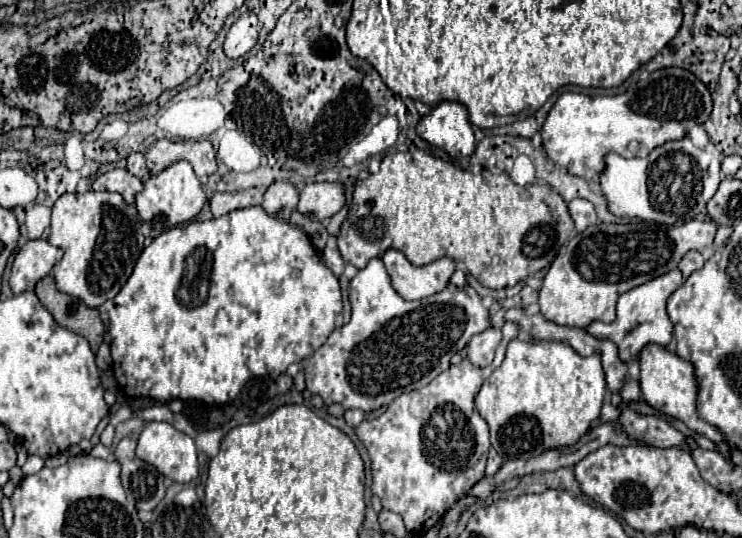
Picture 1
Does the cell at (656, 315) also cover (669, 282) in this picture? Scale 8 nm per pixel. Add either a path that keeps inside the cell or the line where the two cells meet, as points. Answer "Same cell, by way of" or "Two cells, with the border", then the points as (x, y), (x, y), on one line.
Same cell, by way of (652, 311), (662, 296)

